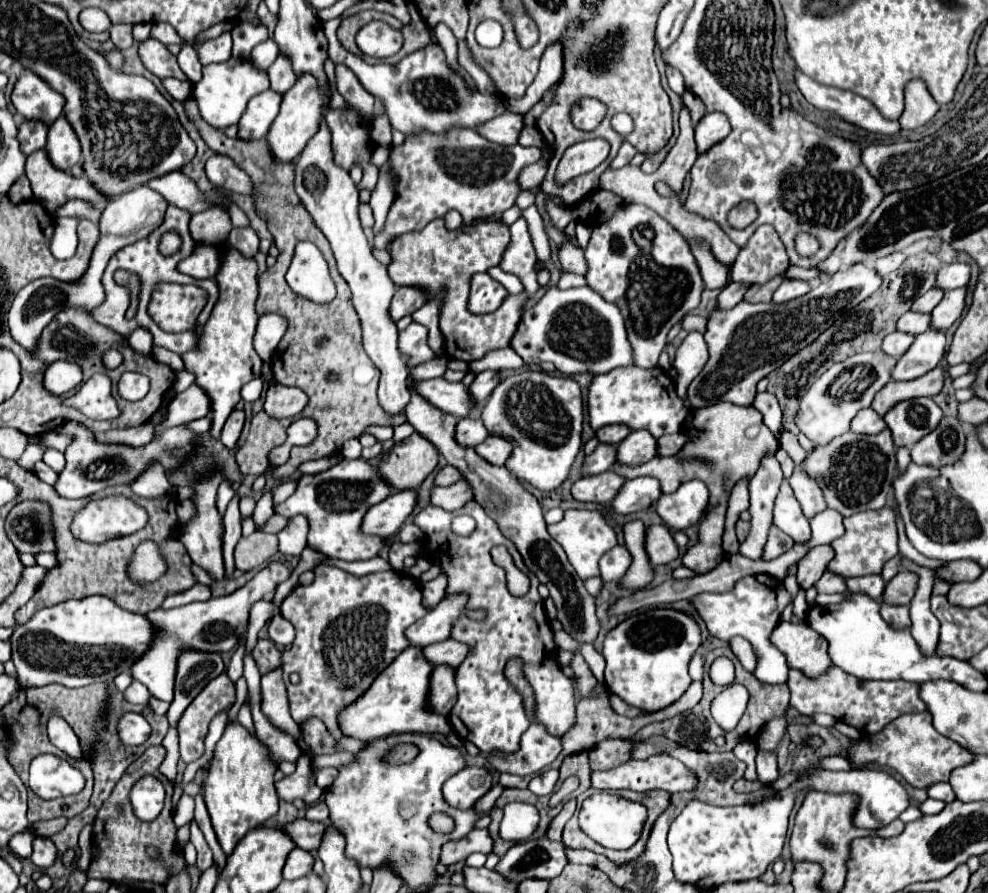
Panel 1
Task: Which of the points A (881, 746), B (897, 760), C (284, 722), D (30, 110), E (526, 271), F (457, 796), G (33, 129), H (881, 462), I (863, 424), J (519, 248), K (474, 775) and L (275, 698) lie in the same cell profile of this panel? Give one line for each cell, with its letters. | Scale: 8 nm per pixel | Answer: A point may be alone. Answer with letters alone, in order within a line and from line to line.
A B
C L
D
E J
F K
G
H
I

